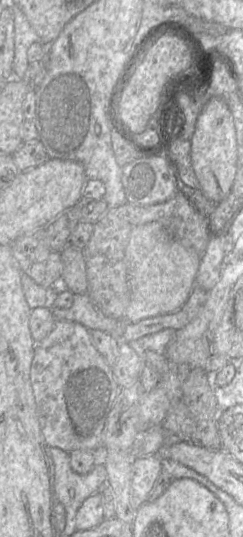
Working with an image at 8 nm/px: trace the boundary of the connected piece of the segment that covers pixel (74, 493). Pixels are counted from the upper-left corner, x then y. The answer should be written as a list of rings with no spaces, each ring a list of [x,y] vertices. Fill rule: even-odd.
[[[52,448],[47,451],[54,468],[55,495],[66,510],[66,520],[74,520],[82,503],[90,496],[99,493],[106,486],[107,472],[103,464],[96,464],[95,467],[86,474],[75,473],[70,466],[70,453],[59,448]]]

